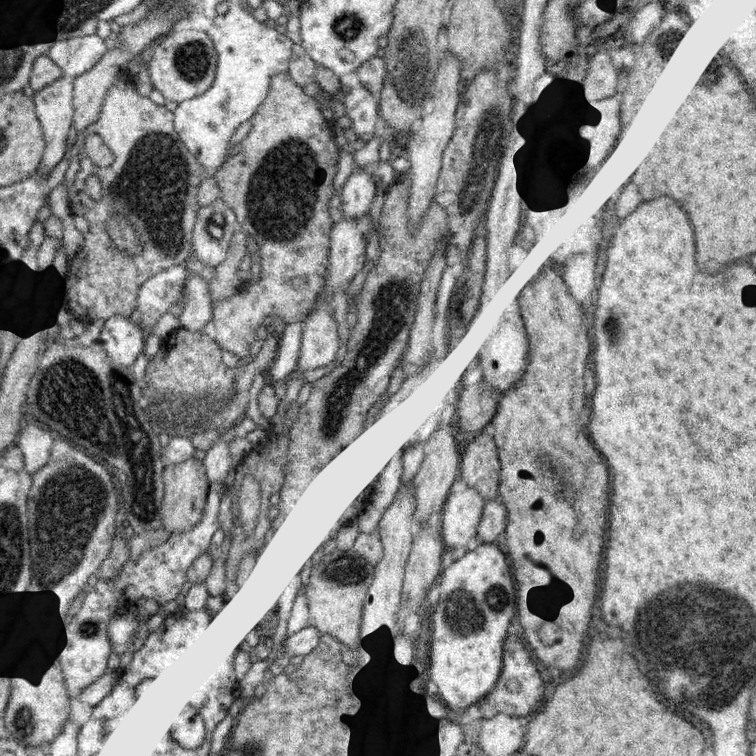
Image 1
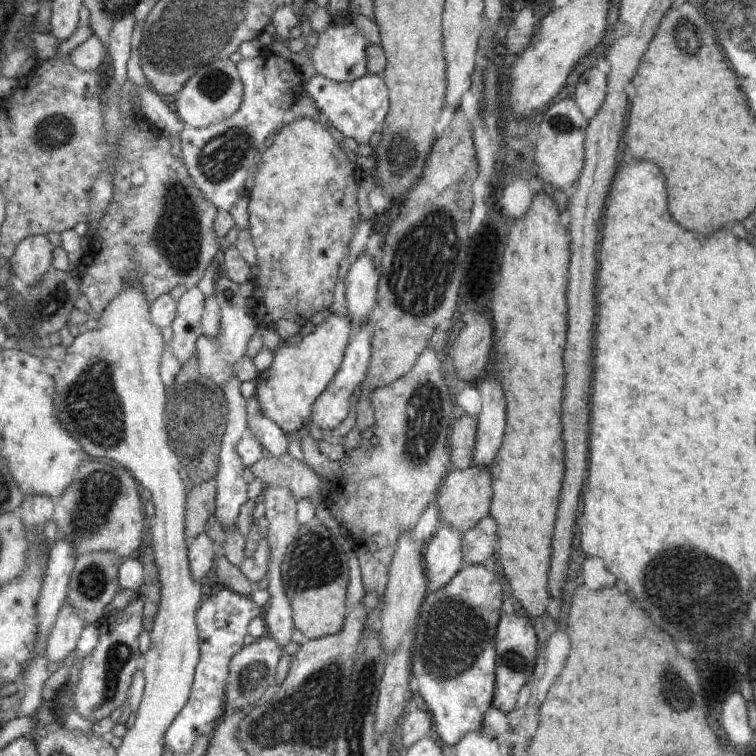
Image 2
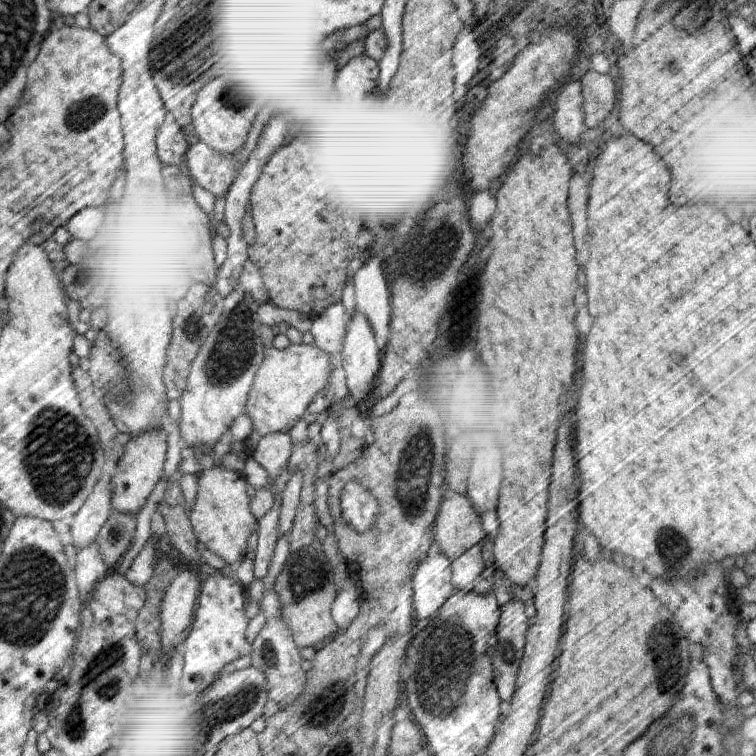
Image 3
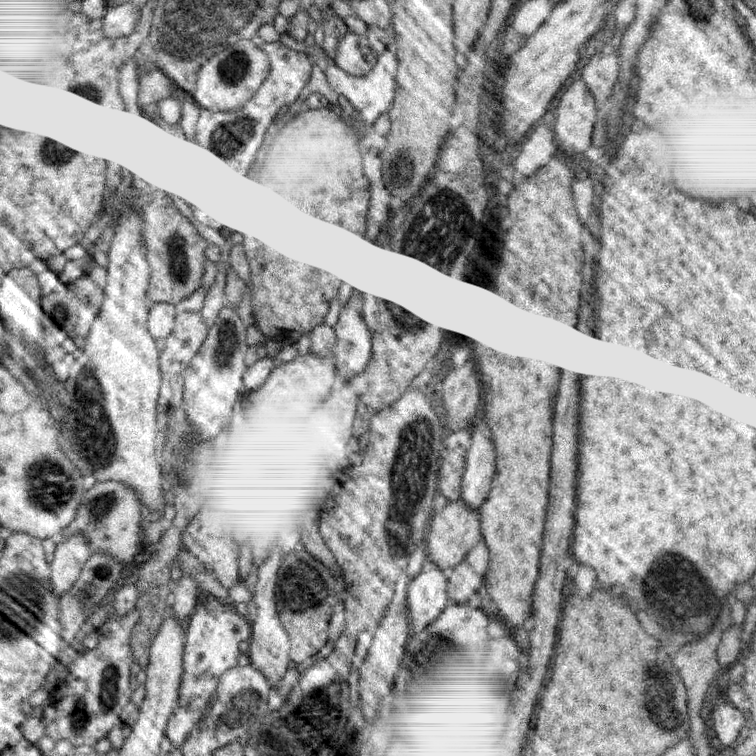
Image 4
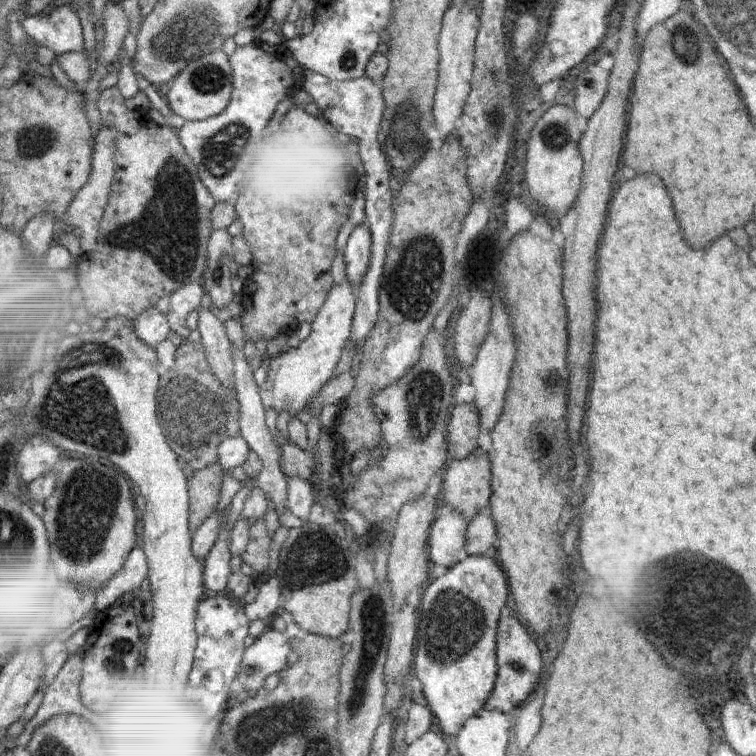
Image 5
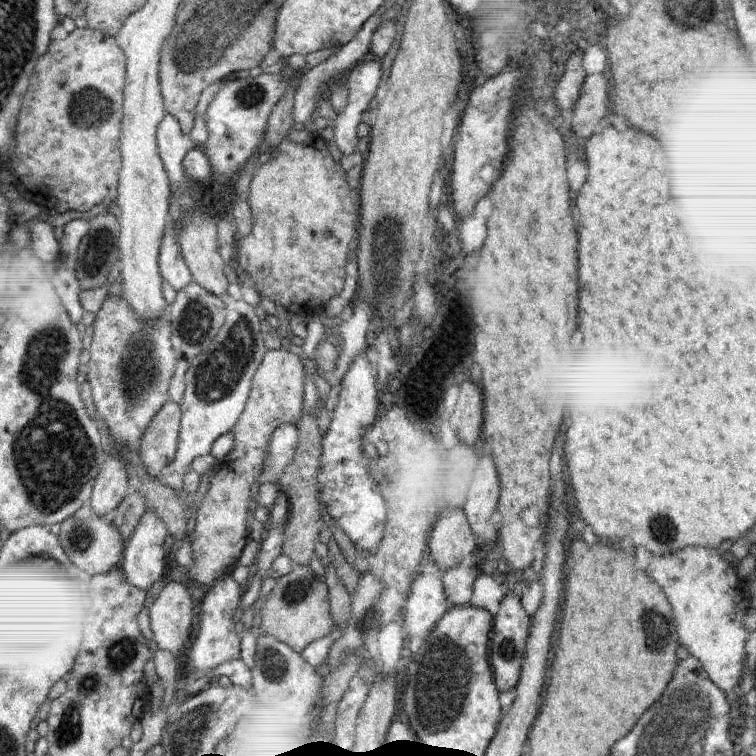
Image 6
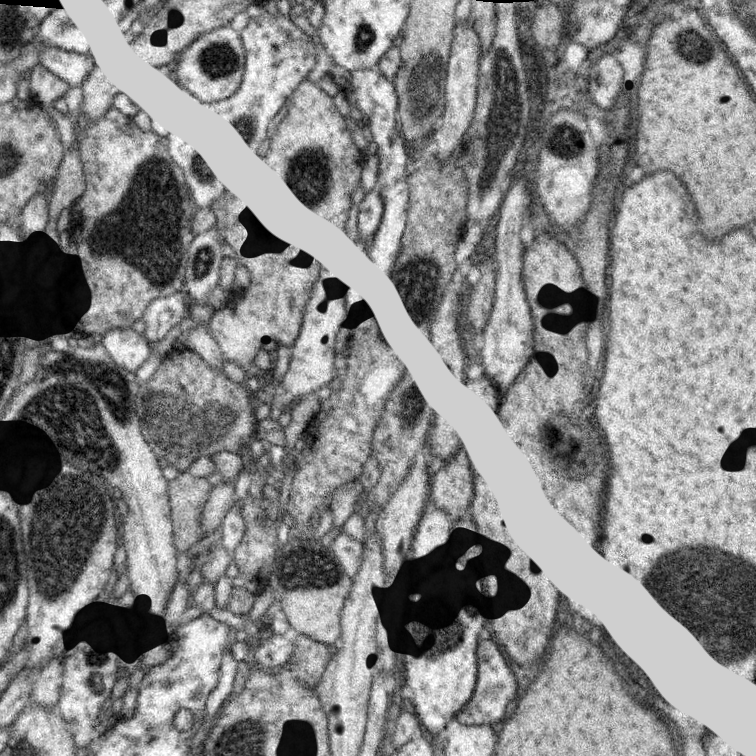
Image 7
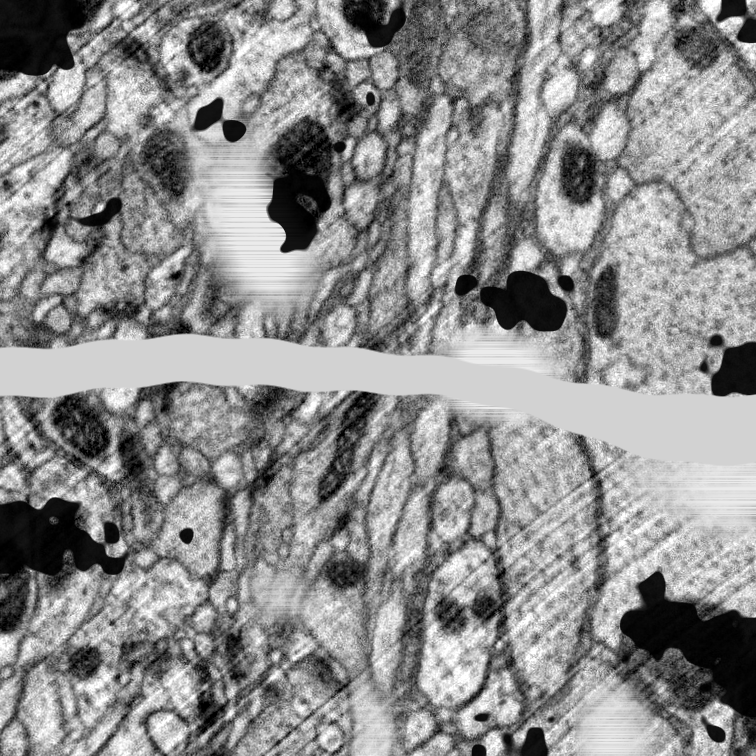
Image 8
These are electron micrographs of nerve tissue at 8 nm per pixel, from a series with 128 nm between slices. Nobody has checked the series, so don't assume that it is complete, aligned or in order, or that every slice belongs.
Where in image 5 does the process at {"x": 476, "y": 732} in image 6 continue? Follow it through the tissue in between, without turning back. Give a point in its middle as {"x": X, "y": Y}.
{"x": 455, "y": 650}

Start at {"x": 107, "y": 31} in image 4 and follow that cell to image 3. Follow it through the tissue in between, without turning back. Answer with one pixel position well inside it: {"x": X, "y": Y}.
{"x": 140, "y": 323}

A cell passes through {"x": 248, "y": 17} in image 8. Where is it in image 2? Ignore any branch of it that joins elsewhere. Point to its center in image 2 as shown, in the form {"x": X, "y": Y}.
{"x": 217, "y": 159}

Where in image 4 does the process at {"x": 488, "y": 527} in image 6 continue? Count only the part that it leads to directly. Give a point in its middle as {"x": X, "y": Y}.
{"x": 479, "y": 472}

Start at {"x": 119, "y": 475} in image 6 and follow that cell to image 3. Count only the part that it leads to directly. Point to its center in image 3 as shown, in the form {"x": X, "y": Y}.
{"x": 88, "y": 521}

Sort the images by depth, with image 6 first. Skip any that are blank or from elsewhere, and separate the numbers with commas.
6, 3, 4, 2, 5, 7, 1, 8

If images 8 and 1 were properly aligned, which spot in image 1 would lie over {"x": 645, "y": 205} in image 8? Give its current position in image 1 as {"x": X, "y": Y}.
{"x": 654, "y": 230}

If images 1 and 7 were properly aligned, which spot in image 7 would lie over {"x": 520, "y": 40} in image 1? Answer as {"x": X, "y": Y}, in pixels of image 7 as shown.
{"x": 534, "y": 37}

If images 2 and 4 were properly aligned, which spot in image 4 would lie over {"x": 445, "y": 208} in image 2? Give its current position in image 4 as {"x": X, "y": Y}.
{"x": 451, "y": 194}

